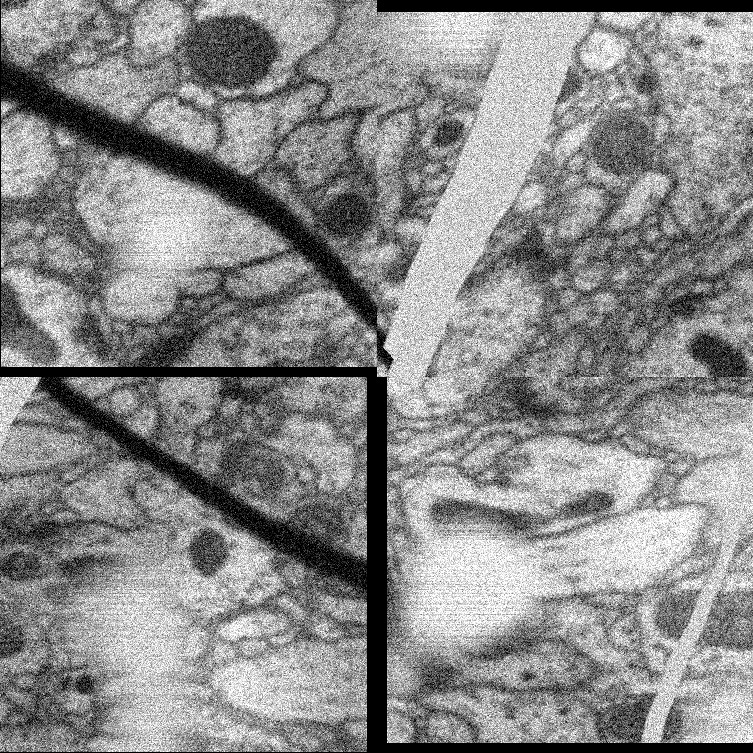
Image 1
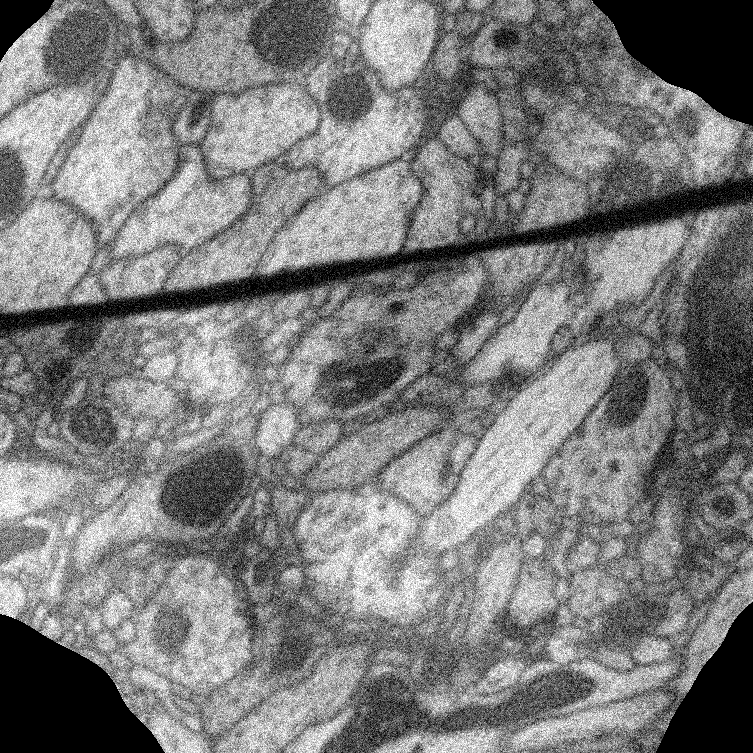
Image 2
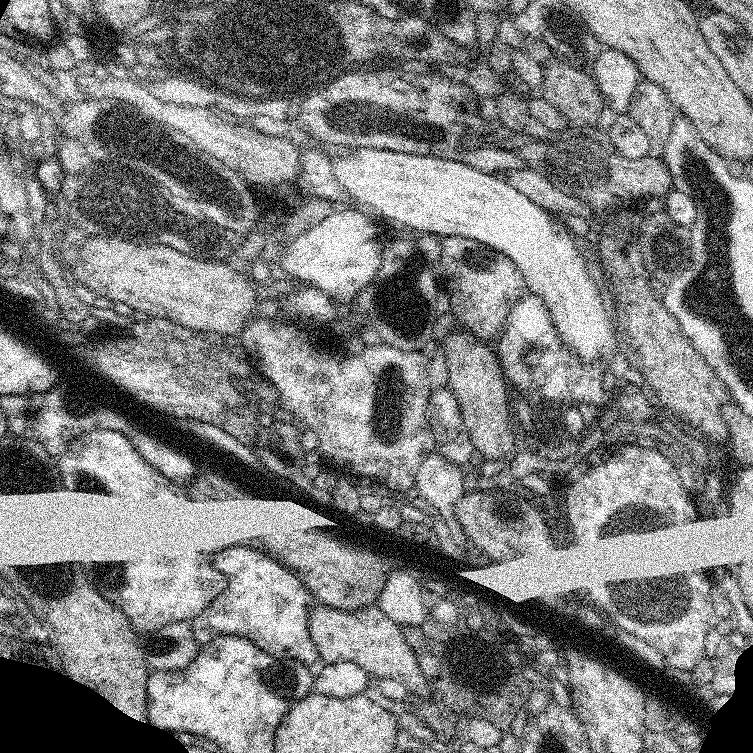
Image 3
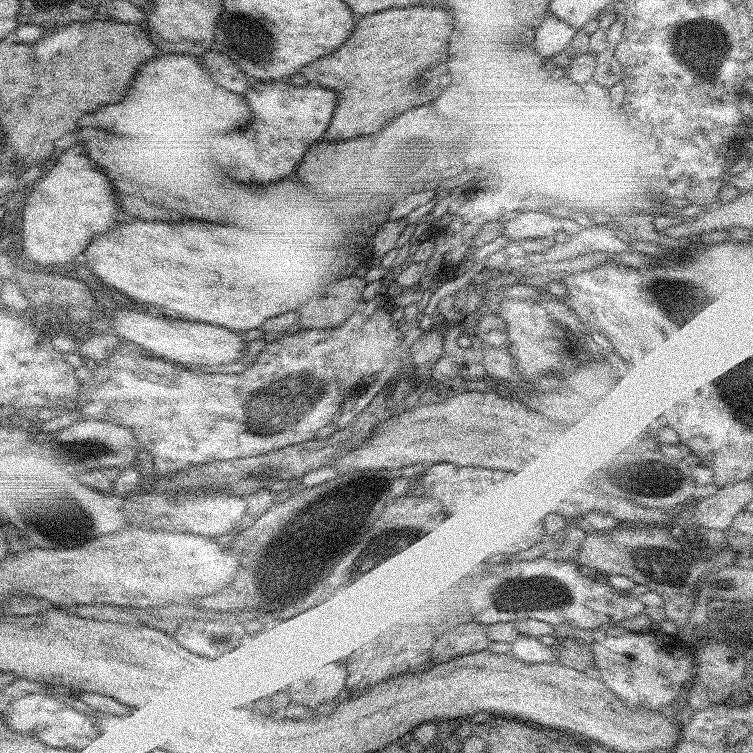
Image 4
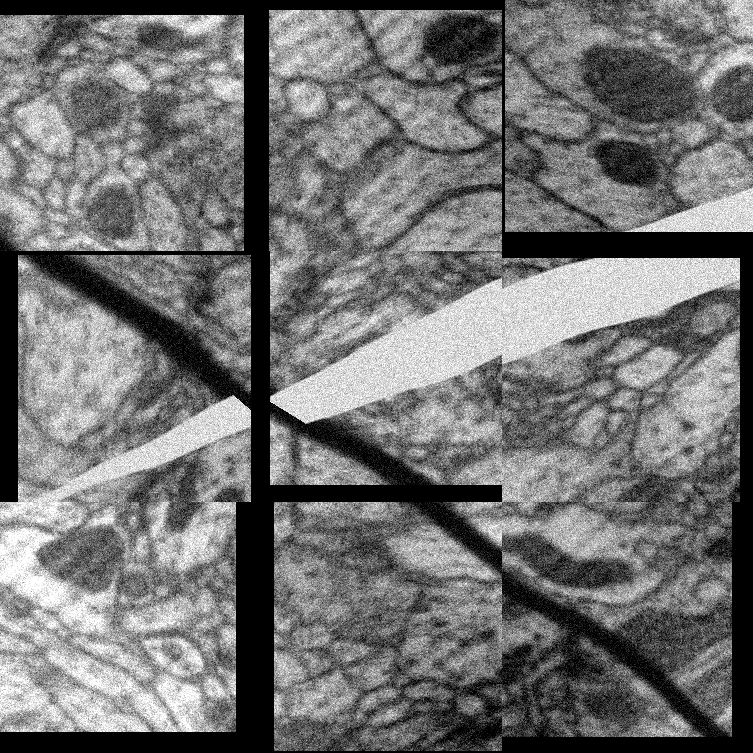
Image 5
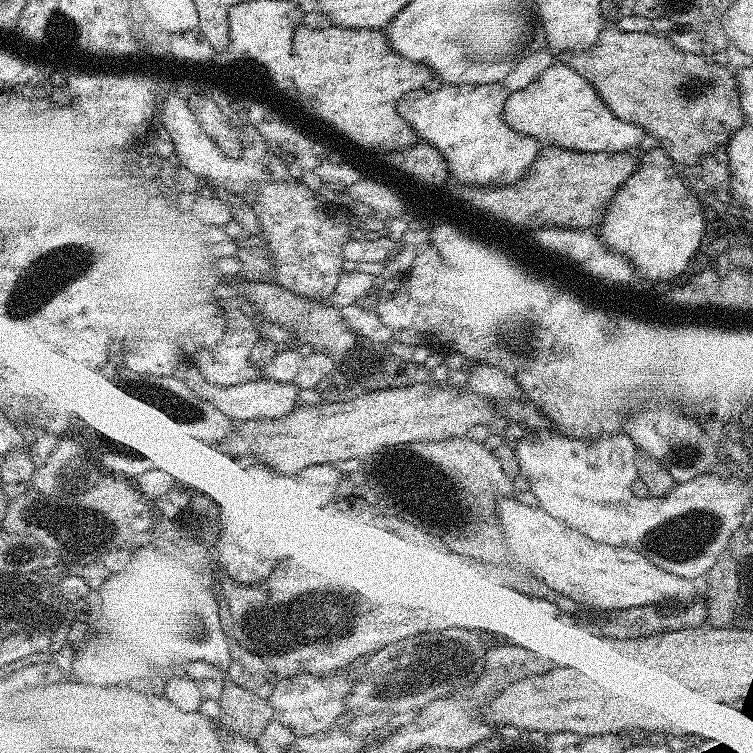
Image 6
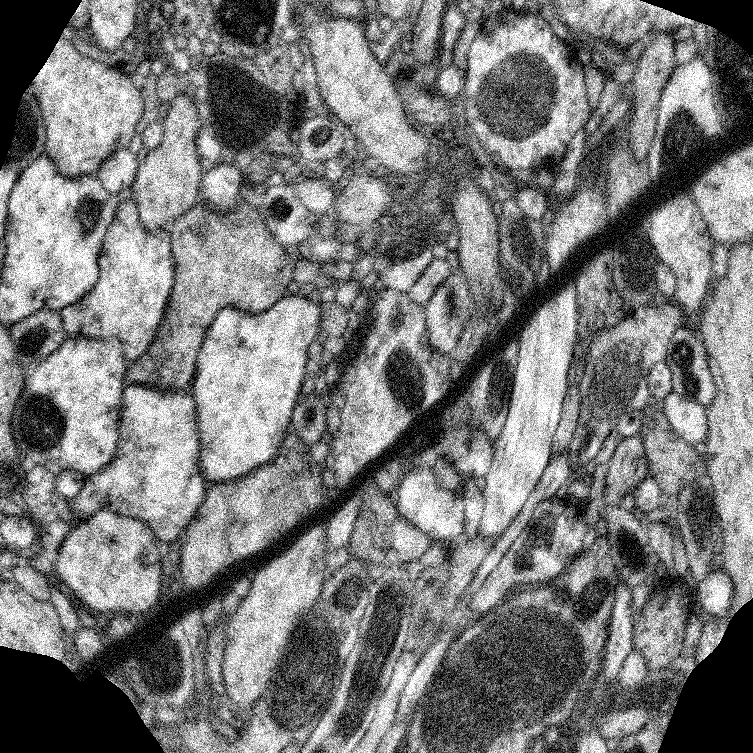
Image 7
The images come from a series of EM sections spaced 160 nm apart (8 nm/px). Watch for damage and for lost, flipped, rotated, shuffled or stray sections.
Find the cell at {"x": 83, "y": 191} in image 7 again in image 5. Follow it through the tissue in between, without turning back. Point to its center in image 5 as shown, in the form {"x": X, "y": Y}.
{"x": 428, "y": 34}

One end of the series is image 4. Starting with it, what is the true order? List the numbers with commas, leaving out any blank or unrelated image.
4, 6, 1, 5, 2, 3, 7

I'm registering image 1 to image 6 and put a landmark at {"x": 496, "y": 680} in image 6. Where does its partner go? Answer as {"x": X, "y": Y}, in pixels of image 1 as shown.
{"x": 651, "y": 643}

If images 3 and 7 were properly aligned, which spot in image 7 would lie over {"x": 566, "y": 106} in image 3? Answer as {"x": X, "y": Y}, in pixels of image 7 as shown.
{"x": 649, "y": 432}

